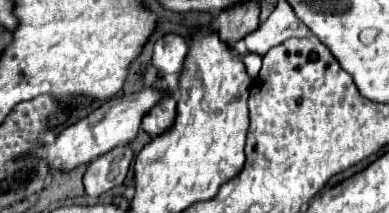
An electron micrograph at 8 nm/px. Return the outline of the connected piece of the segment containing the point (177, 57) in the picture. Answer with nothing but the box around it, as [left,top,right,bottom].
[153,34,187,76]

